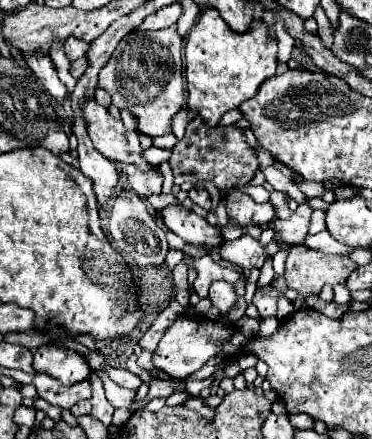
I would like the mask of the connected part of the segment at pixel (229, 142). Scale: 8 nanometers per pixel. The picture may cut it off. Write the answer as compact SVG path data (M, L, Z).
M195 117L185 137L173 147L173 155L169 159L169 165L175 175L175 185L181 185L185 181L213 181L217 189L229 189L233 185L245 185L253 179L255 171L259 169L255 151L249 147L243 129L237 125L225 125L225 127L209 127L199 117Z

